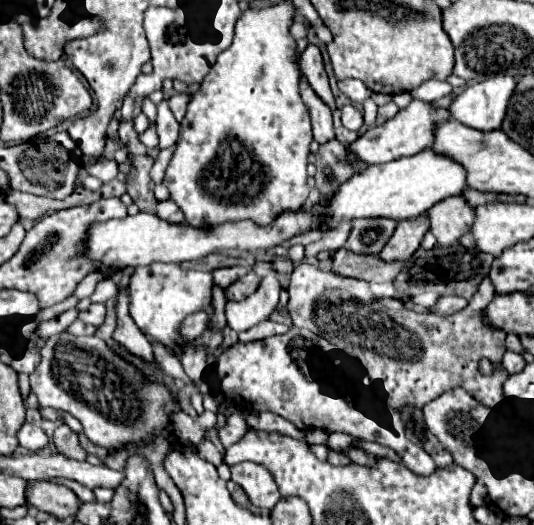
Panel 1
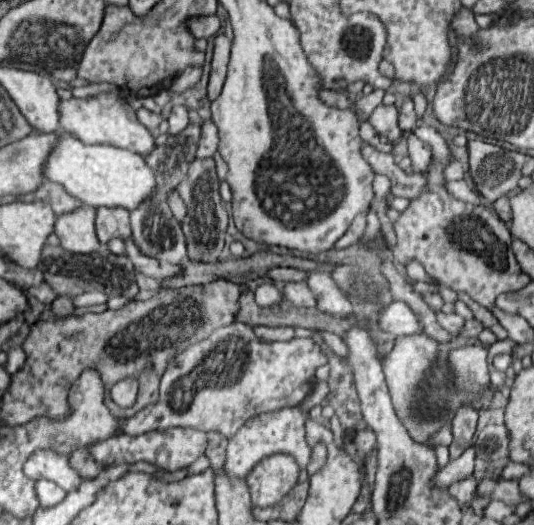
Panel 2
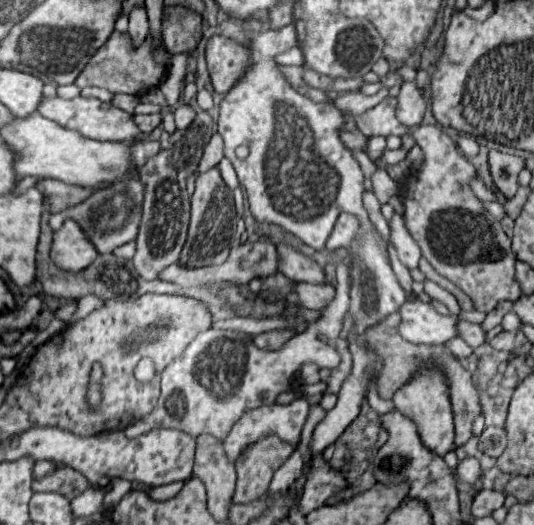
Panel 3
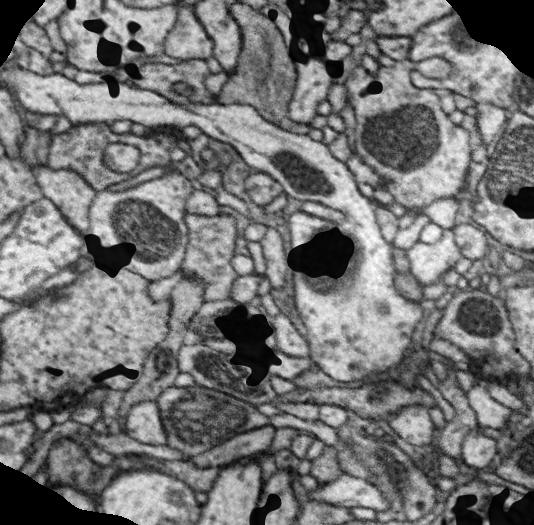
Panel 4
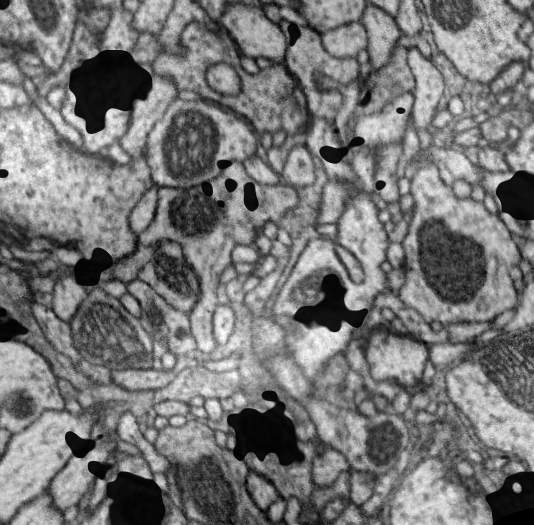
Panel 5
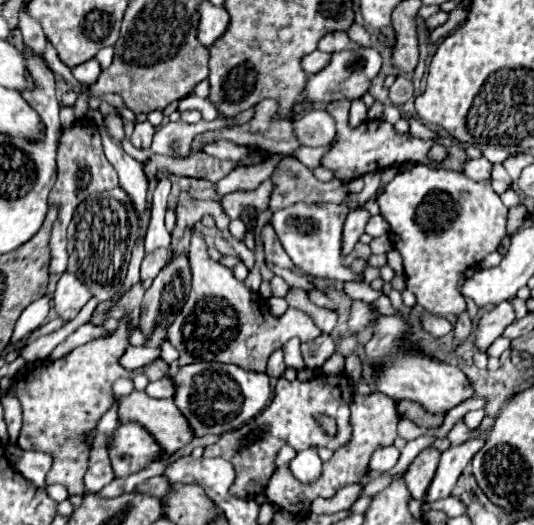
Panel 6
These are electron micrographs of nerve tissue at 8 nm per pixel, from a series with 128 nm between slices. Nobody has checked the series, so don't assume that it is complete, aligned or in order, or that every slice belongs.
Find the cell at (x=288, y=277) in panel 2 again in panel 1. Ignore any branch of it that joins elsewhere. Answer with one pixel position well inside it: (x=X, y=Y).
(x=223, y=278)

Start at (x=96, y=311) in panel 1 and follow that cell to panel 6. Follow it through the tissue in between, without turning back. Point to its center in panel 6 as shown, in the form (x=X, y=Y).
(x=522, y=326)

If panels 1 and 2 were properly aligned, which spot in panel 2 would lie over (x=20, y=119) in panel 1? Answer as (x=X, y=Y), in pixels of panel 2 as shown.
(x=513, y=119)

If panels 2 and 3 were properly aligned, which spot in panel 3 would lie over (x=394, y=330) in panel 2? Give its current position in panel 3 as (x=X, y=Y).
(x=401, y=333)

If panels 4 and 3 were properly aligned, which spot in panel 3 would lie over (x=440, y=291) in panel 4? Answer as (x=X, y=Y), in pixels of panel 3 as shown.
(x=345, y=99)

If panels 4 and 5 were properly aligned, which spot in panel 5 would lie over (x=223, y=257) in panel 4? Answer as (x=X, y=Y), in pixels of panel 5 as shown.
(x=235, y=230)

